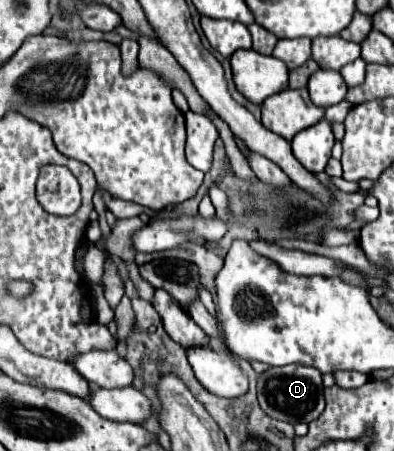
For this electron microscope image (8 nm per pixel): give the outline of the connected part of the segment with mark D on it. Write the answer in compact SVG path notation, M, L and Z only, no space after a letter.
M286 365L286 367L270 367L262 375L258 375L258 401L264 413L268 413L274 419L286 421L286 423L310 423L320 417L324 411L324 385L322 375L316 369L306 369L298 365Z

